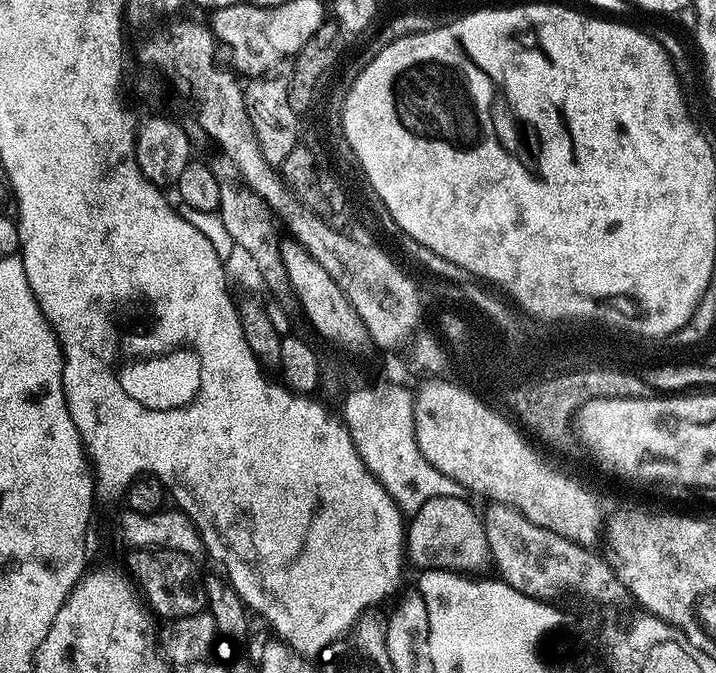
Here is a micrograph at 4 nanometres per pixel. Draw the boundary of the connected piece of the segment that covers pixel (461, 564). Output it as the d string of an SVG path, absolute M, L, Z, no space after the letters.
M432 498L425 506L413 513L406 528L405 547L409 561L418 566L417 569L427 570L429 568L446 568L451 571L475 572L484 564L488 564L491 556L489 554L489 543L486 542L483 519L478 512L468 504L467 499L458 498Z

